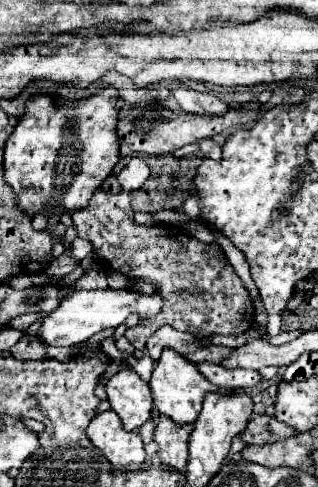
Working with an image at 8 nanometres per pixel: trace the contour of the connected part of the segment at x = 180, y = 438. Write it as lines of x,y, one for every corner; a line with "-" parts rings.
167,415
159,417
155,429
155,443
159,445
159,457
165,467
185,471
187,465
187,439
193,431
193,423
175,423

